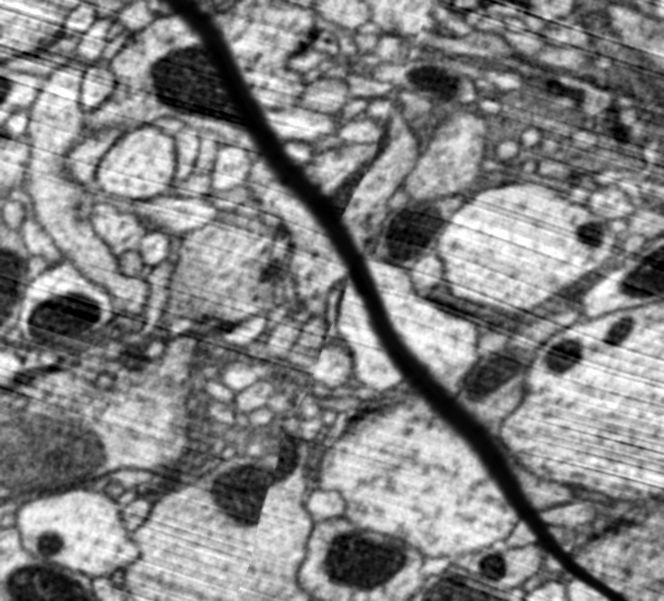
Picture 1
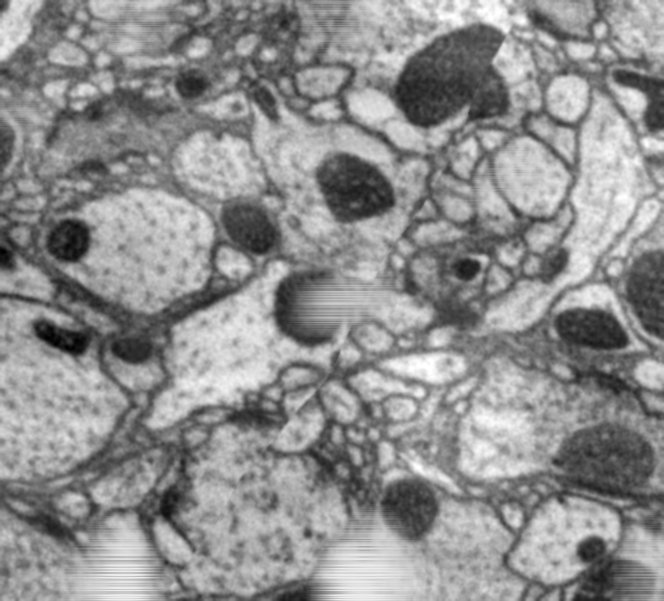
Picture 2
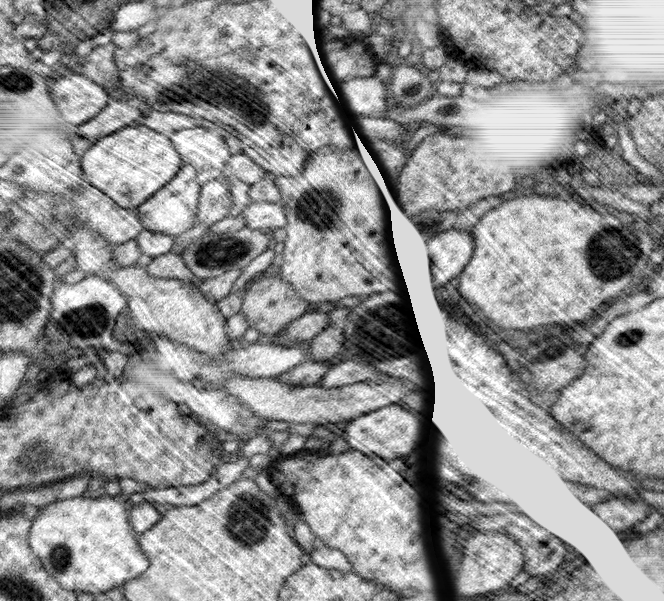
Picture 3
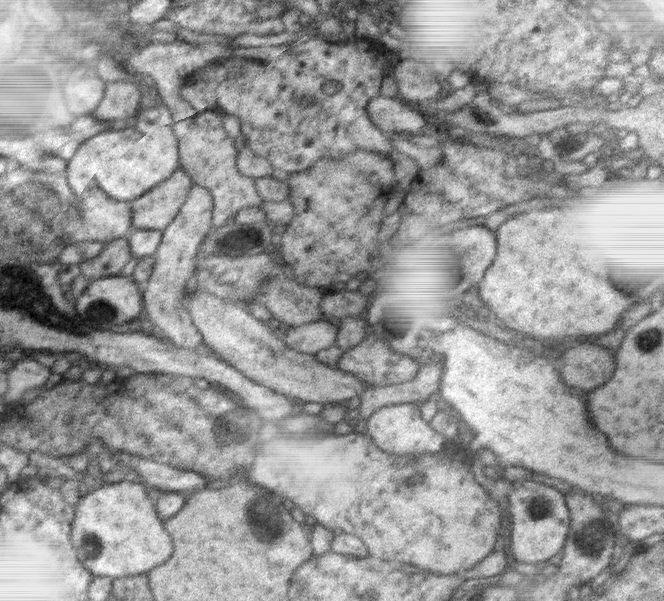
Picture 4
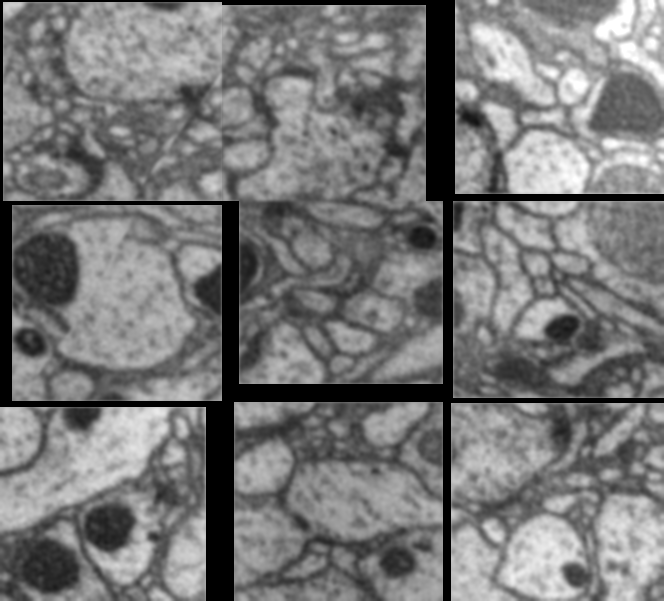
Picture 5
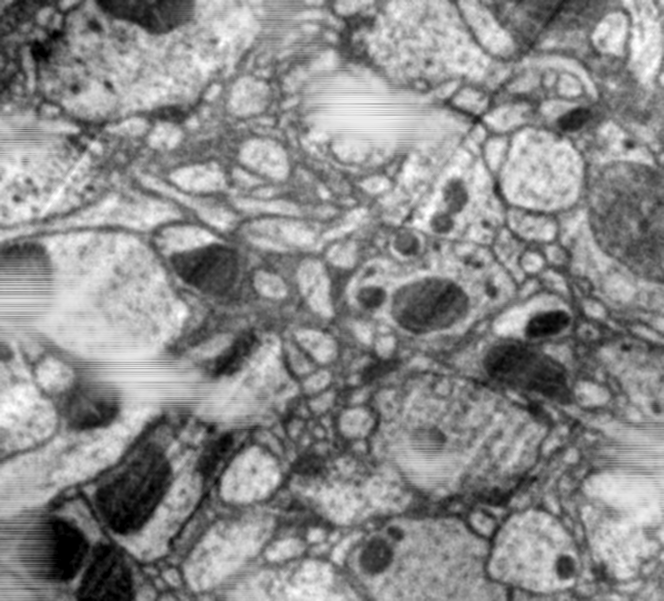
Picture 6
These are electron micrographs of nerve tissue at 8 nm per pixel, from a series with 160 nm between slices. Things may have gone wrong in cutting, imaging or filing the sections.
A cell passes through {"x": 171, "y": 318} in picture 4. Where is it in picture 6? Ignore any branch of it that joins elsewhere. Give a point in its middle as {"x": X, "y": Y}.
{"x": 506, "y": 249}

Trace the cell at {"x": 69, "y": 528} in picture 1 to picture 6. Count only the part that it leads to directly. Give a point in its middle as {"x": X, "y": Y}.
{"x": 531, "y": 550}

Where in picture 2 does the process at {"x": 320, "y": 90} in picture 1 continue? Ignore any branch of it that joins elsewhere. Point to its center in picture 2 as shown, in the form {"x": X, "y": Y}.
{"x": 312, "y": 38}

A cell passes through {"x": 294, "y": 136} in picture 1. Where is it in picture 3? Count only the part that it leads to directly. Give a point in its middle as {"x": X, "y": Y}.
{"x": 364, "y": 96}

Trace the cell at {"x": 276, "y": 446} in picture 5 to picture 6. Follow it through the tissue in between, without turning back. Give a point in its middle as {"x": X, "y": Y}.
{"x": 252, "y": 474}

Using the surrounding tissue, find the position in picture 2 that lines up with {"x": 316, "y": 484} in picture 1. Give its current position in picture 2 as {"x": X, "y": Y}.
{"x": 359, "y": 527}

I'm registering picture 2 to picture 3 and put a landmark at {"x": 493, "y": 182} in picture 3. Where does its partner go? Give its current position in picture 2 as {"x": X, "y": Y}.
{"x": 183, "y": 181}

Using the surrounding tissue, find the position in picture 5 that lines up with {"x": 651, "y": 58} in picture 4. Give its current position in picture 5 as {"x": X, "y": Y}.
{"x": 31, "y": 57}

